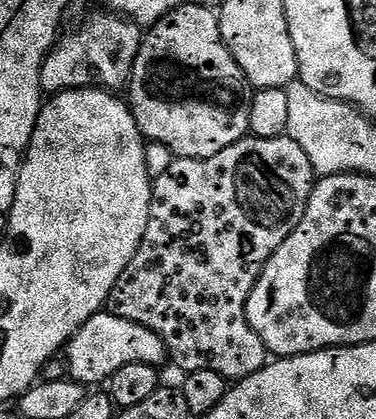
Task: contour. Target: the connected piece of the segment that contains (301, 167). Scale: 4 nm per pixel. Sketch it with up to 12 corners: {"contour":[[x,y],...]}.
{"contour":[[288,135],[178,157],[107,309],[182,374],[267,363],[247,299],[315,184]]}

